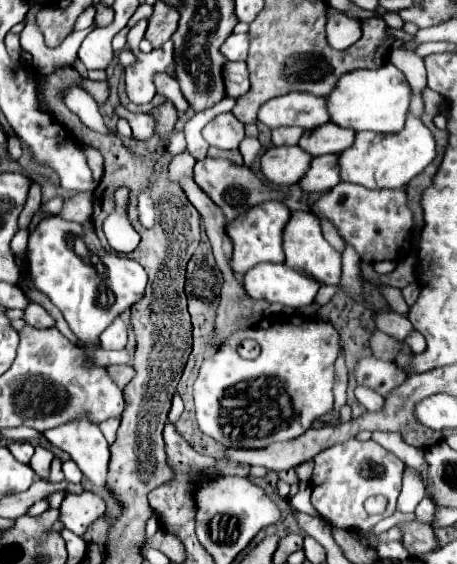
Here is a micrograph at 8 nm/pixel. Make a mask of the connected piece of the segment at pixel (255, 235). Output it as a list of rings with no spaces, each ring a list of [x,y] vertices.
[[[270,200],[268,204],[258,204],[252,208],[252,212],[246,212],[240,216],[240,220],[232,220],[232,224],[226,222],[226,234],[232,240],[232,258],[230,268],[234,274],[246,274],[252,266],[260,262],[284,262],[284,250],[282,250],[282,228],[290,218],[290,210],[280,204],[278,200]]]

